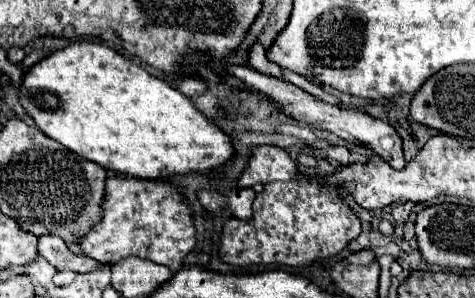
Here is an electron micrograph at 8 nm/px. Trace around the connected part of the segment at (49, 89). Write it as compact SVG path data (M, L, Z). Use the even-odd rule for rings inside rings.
M74 42L62 50L56 50L54 54L46 56L44 60L40 60L36 66L32 66L26 76L24 76L24 82L22 82L22 88L20 88L20 102L22 106L26 108L26 112L34 118L36 126L48 134L50 138L58 140L60 144L64 144L66 148L70 148L72 152L76 152L78 156L90 160L90 162L96 162L100 164L102 168L106 170L114 170L114 172L122 172L122 174L128 174L128 176L134 176L134 178L142 178L142 180L156 180L156 178L168 178L168 176L186 176L190 172L208 172L208 170L214 170L222 164L226 164L232 154L234 154L234 144L232 144L232 138L222 132L220 126L216 126L214 120L210 120L208 116L204 116L196 106L194 102L184 96L182 92L178 92L176 88L172 88L166 80L162 78L156 78L152 74L148 74L142 66L138 66L136 62L124 58L122 54L118 54L116 50L108 48L106 44L98 44L98 42Z

